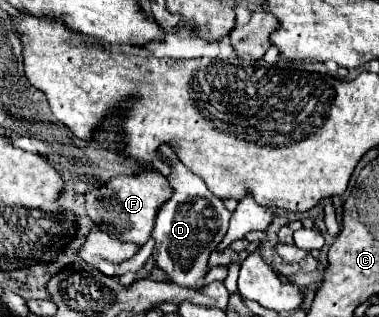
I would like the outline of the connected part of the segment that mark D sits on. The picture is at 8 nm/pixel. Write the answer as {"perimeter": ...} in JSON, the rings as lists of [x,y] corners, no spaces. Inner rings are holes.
{"perimeter":[[[160,147],[162,157],[170,159],[170,185],[174,189],[172,197],[162,205],[162,211],[158,211],[156,225],[152,231],[154,237],[154,265],[164,271],[166,283],[176,283],[186,289],[202,289],[204,277],[208,273],[208,257],[216,249],[216,245],[226,235],[226,227],[230,221],[230,211],[224,207],[222,199],[210,195],[204,181],[194,175],[192,171],[186,171],[182,163],[178,163],[178,157],[170,151],[170,147]]]}

